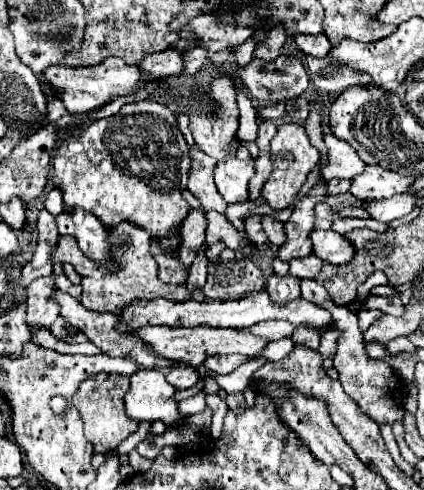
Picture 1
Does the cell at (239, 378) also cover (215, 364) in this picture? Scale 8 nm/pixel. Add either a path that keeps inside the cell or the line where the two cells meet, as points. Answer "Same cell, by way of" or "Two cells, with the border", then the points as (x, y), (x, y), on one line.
Two cells, with the border (204, 364), (206, 369), (210, 369), (214, 373), (229, 374), (243, 365), (247, 359)

